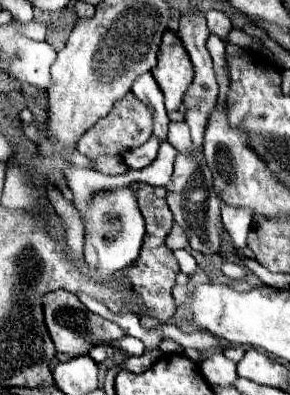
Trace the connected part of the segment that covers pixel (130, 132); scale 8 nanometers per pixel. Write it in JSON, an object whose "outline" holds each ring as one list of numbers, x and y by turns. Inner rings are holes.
{"outline":[[128,92,124,100,118,100,118,104,114,104,112,112,108,112,106,118,96,122,78,140,78,152,92,160,100,156,108,156,108,154,122,154,142,146,150,136,152,136,152,110,144,102,140,102,132,92]]}

